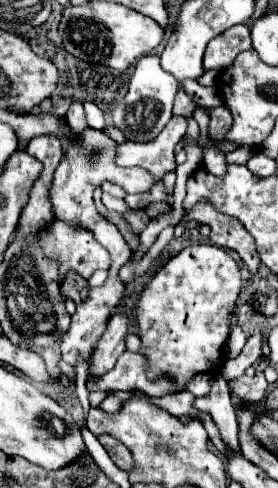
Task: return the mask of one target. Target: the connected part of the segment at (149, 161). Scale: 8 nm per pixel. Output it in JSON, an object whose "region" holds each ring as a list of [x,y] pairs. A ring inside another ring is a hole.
{"region":[[[172,117],[170,123],[164,127],[164,131],[150,143],[120,143],[116,145],[116,159],[120,167],[144,167],[156,183],[164,179],[166,173],[176,171],[176,159],[174,159],[174,147],[176,143],[186,135],[186,119],[184,117]]]}

